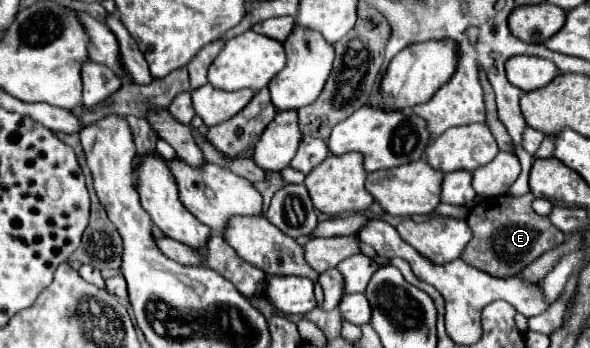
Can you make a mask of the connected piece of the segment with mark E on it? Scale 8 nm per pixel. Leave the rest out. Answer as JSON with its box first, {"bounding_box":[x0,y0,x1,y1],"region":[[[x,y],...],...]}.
{"bounding_box":[461,192,565,276],"region":[[[531,192],[523,196],[505,194],[497,198],[485,198],[477,206],[473,206],[467,216],[467,224],[473,232],[473,238],[465,246],[461,260],[475,268],[487,270],[489,274],[509,276],[521,272],[541,254],[561,246],[565,242],[565,234],[557,230],[549,218],[535,214],[535,210],[531,208],[533,200],[535,196]]]}

